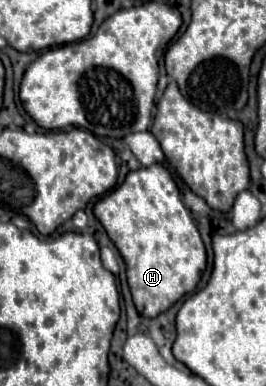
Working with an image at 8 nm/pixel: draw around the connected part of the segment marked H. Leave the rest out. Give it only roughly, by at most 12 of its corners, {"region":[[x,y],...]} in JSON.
{"region":[[163,165],[129,171],[93,213],[141,315],[197,287],[207,261]]}

